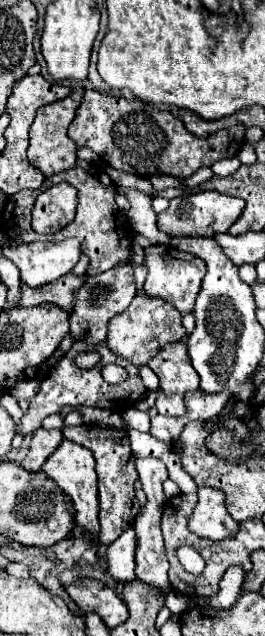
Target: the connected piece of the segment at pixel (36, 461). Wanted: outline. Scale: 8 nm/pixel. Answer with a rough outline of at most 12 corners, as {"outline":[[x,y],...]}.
{"outline":[[36,430],[24,470],[40,470],[62,442],[62,430]]}

